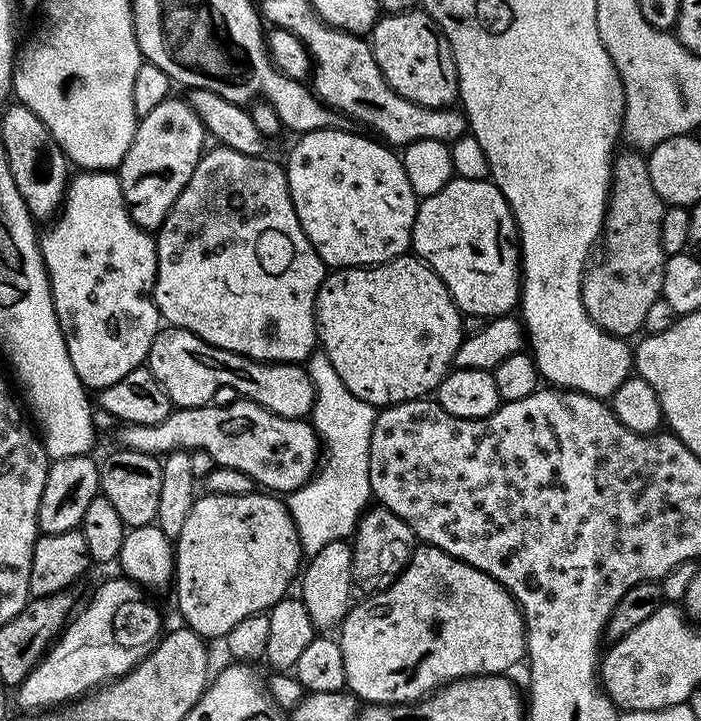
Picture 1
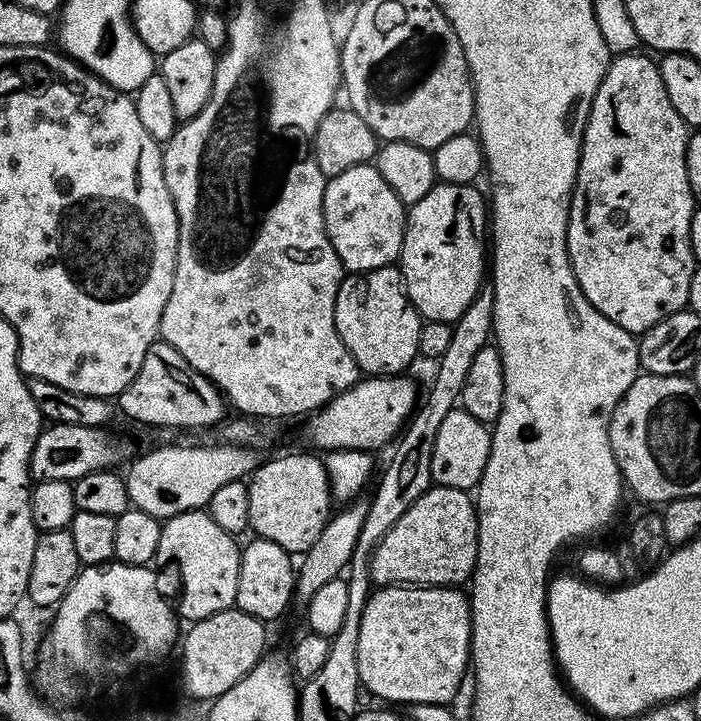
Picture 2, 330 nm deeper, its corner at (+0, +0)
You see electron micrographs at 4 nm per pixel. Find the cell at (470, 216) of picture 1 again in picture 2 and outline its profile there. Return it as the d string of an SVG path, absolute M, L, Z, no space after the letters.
M438 182L430 190L430 194L426 194L426 198L422 198L418 203L411 205L407 209L406 219L404 221L404 241L402 242L402 250L400 251L400 259L398 267L402 275L404 275L404 290L408 293L410 302L416 307L416 311L420 313L424 320L437 320L438 322L446 322L452 324L466 310L466 306L470 306L470 302L474 302L474 294L478 294L480 285L486 280L486 196L479 192L476 184L446 184Z

